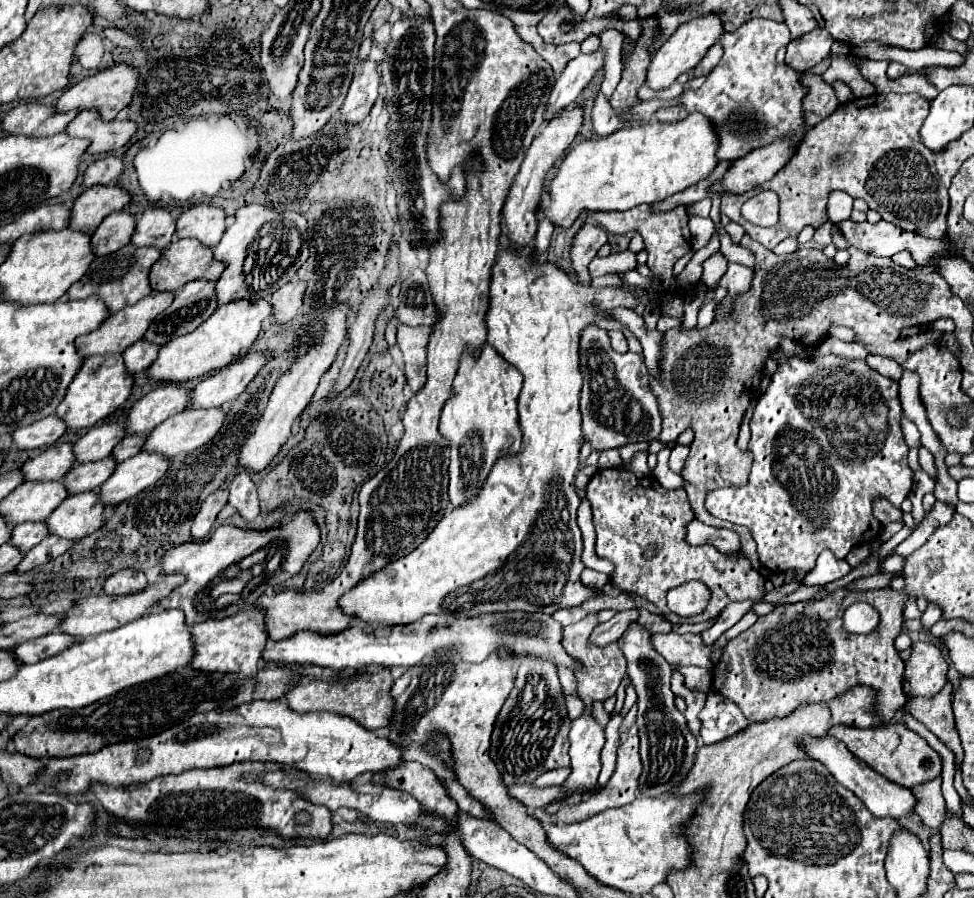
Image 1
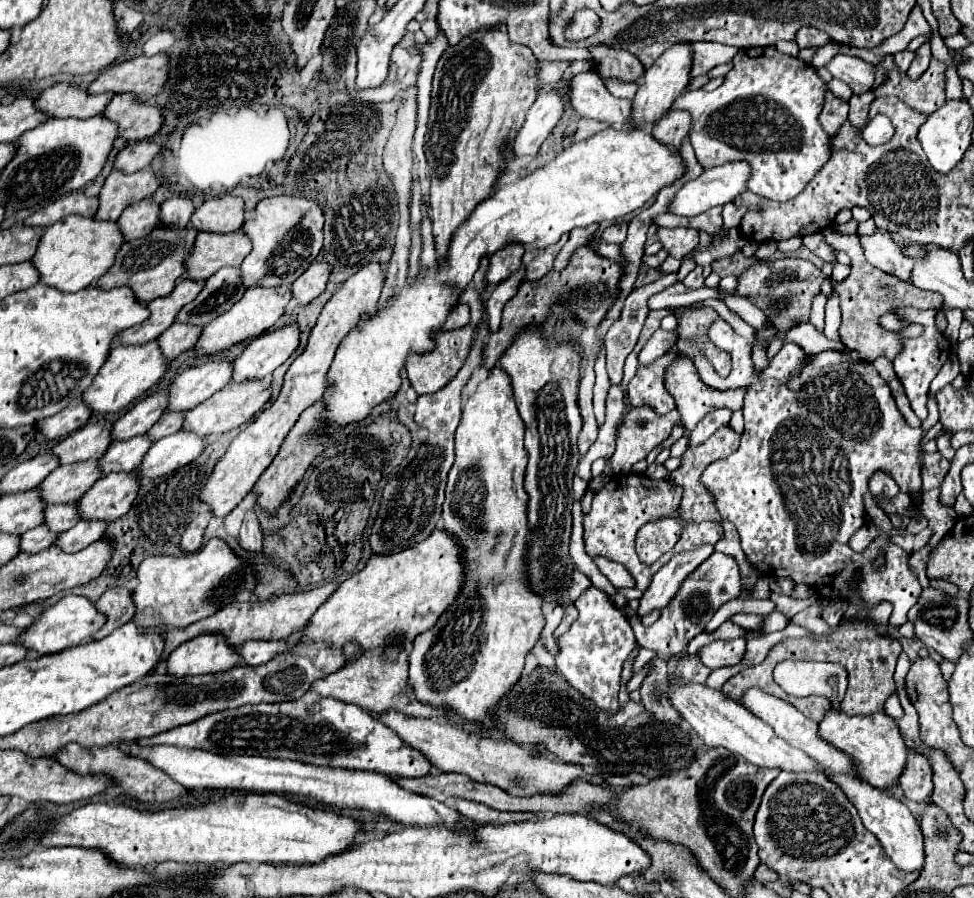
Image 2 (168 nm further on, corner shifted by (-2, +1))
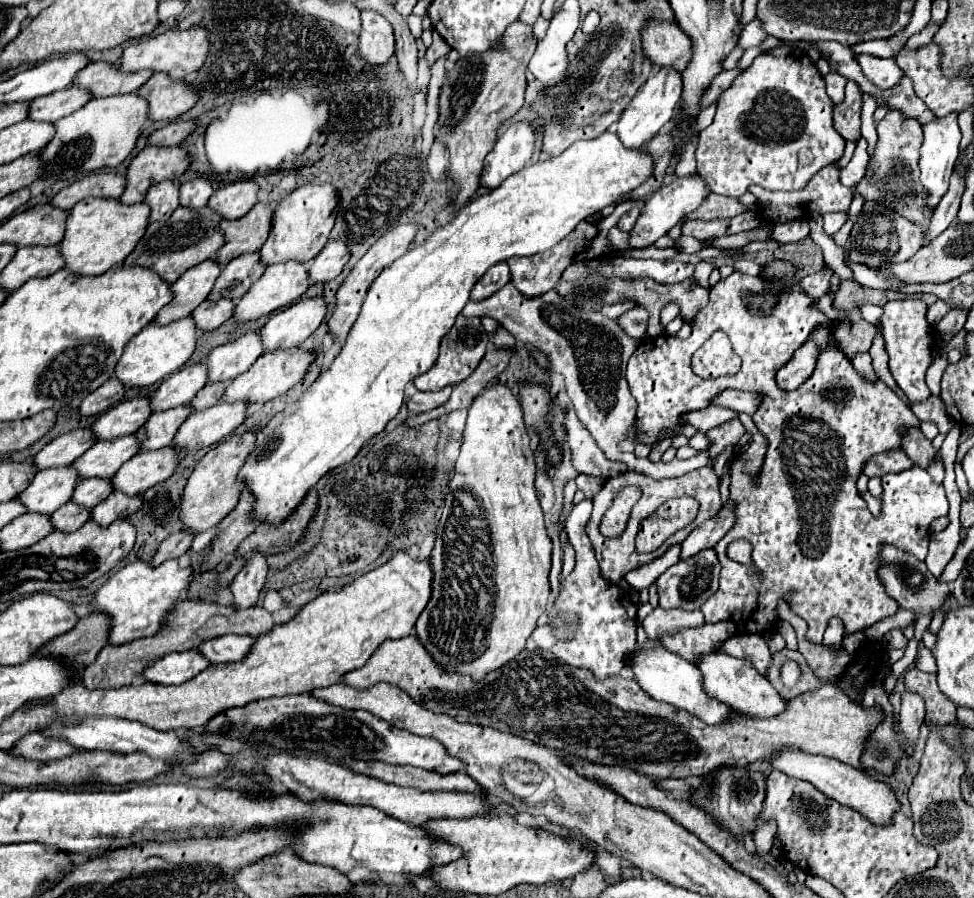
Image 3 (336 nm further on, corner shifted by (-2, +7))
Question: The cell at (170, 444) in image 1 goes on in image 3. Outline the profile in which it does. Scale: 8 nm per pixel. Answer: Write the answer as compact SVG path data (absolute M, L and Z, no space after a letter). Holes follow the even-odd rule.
M307 345L293 347L291 351L267 351L251 365L249 371L241 373L237 379L227 383L219 403L243 401L247 405L255 405L255 403L265 403L269 399L285 395L295 383L299 383L303 379L303 375L307 373L307 367L313 361L313 357L315 355L311 353L311 349Z

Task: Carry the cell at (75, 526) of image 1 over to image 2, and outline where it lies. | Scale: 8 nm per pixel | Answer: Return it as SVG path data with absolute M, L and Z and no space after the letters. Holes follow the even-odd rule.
M137 471L131 473L109 473L99 479L77 503L81 519L85 521L115 521L123 517L141 487Z

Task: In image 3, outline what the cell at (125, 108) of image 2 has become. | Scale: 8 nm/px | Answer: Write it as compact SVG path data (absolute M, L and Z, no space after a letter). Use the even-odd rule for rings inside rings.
M153 73L135 95L147 99L151 121L173 121L195 105L195 91L187 83L167 79L167 75Z

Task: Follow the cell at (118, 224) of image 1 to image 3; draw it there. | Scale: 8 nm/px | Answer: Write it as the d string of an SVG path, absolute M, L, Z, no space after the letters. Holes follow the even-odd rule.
M161 181L153 185L143 199L143 203L149 205L151 209L149 223L167 221L171 213L179 207L177 201L179 201L179 185L175 185L173 181Z

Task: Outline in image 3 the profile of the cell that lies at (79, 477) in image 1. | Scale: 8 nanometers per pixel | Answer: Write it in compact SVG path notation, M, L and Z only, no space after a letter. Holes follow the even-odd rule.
M175 407L163 413L153 413L147 423L143 427L139 427L139 431L135 433L141 451L157 451L163 449L171 443L175 431L179 429L179 425L183 423L183 419L189 417L191 411L187 411L187 407Z

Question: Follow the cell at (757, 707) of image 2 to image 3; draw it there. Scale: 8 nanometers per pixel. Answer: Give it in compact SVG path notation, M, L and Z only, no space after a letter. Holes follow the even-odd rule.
M711 653L711 655L705 655L697 667L703 673L703 685L707 687L707 693L711 697L715 697L735 709L741 709L743 713L747 713L751 717L769 719L769 717L781 715L787 709L787 699L783 699L771 687L771 683L743 659L727 657L725 653Z

